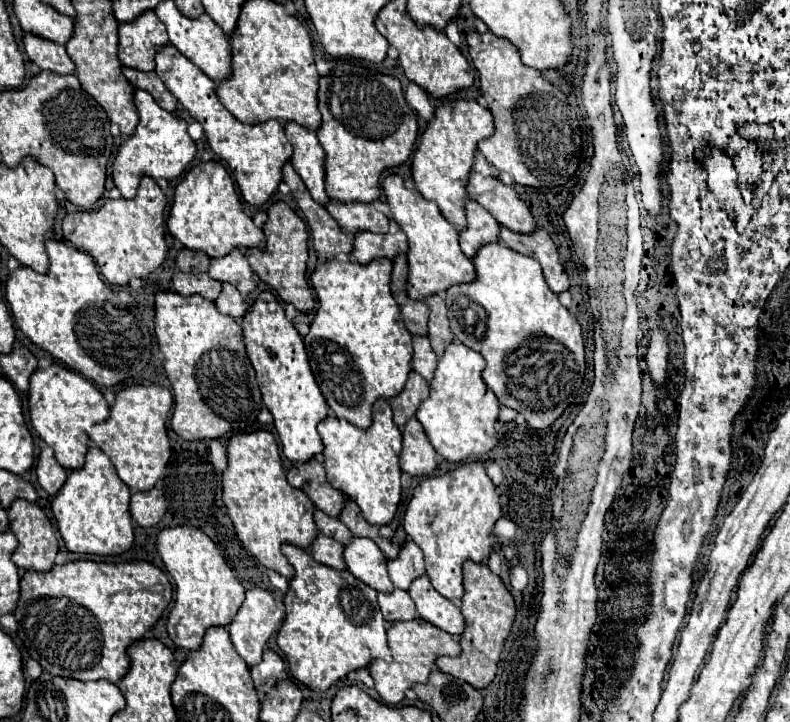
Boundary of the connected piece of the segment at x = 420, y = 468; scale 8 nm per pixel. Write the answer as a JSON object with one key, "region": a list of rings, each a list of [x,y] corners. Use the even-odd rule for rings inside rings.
{"region":[[[418,419],[408,421],[404,427],[404,441],[402,441],[402,455],[400,455],[400,467],[404,473],[412,477],[428,477],[436,471],[436,451],[432,449],[426,431],[422,429]]]}

